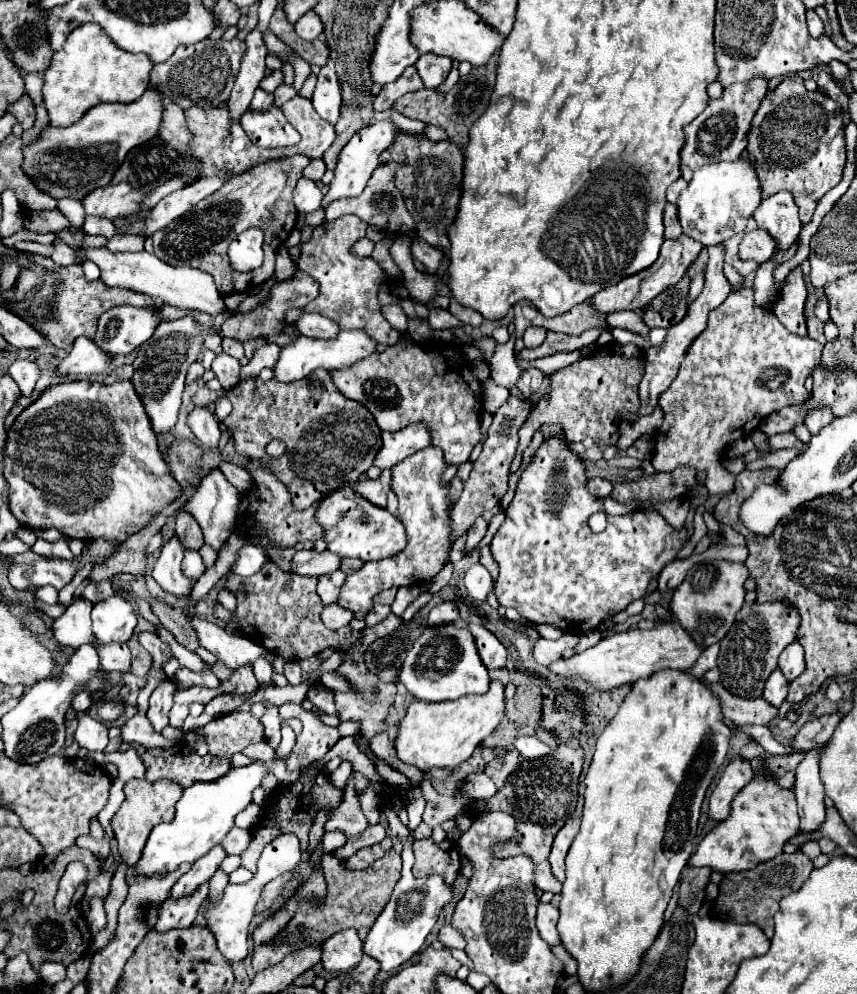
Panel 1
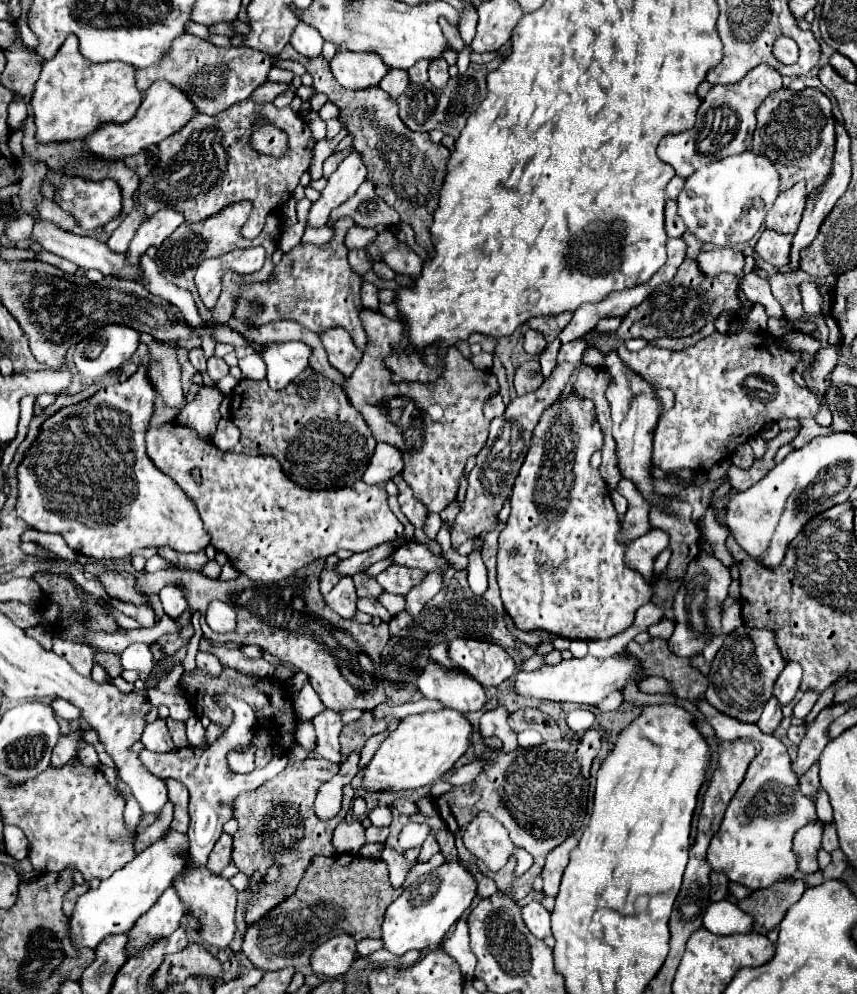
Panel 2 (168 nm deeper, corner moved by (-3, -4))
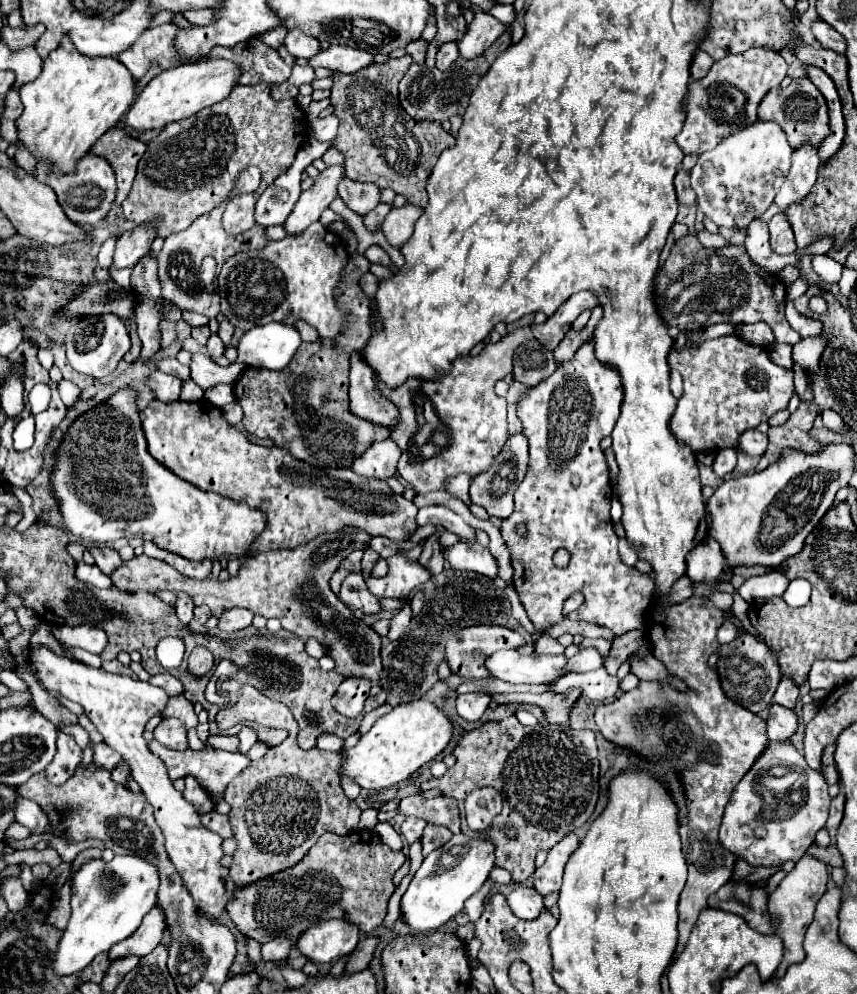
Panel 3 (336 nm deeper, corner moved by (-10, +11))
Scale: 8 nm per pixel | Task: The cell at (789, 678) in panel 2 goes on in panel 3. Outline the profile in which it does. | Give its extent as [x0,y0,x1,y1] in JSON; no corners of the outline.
[774,677,798,709]

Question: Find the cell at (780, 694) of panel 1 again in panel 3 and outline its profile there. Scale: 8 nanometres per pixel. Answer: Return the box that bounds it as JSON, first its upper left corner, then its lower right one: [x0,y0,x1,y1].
[768,703,798,743]

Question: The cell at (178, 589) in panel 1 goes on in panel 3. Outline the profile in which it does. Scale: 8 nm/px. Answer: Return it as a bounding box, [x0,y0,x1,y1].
[176,593,194,625]

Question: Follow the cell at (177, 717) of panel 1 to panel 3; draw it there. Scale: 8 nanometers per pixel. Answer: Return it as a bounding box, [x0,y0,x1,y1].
[148,673,184,697]

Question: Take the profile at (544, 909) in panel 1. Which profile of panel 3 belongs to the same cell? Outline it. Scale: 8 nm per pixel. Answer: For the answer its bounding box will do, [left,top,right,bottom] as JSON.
[506,885,544,921]

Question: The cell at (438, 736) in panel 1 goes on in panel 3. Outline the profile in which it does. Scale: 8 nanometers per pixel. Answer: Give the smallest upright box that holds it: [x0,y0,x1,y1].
[338,699,452,791]

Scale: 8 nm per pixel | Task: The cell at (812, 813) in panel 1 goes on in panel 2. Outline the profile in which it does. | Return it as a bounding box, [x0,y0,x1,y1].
[793,820,825,872]

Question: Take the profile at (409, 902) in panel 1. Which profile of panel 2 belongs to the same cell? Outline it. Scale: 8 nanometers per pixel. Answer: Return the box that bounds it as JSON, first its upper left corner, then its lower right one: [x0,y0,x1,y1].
[381,862,477,956]

